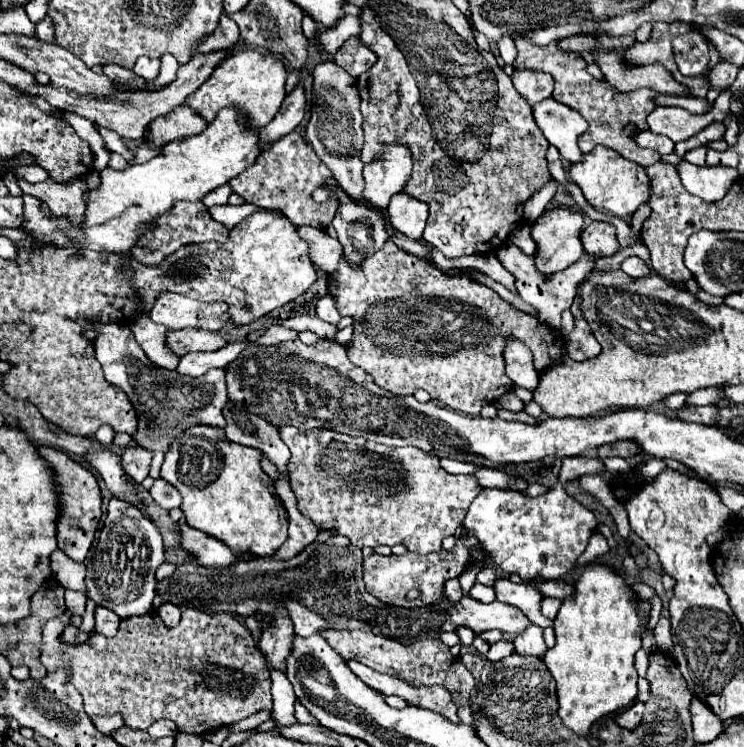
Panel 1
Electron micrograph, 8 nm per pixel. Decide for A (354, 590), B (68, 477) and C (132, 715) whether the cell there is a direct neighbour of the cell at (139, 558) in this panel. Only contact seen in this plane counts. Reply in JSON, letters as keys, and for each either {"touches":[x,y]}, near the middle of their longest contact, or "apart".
{"A":{"touches":[155,588]},"B":{"touches":[92,548]},"C":{"touches":[136,615]}}

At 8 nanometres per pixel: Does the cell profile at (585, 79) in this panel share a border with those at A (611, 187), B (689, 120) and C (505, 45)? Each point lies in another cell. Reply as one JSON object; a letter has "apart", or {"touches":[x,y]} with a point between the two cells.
{"A":{"touches":[616,153]},"B":{"touches":[647,117]},"C":{"touches":[515,50]}}

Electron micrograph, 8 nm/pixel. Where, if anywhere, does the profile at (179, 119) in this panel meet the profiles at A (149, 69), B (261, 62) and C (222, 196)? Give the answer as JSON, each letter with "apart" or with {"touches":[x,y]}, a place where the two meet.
{"A":"apart","B":{"touches":[197,113]},"C":"apart"}

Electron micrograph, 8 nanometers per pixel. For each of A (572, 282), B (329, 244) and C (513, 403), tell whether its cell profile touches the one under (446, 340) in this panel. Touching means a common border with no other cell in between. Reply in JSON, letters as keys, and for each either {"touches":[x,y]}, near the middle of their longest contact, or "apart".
{"A":{"touches":[547,325]},"B":{"touches":[337,269]},"C":{"touches":[501,395]}}

